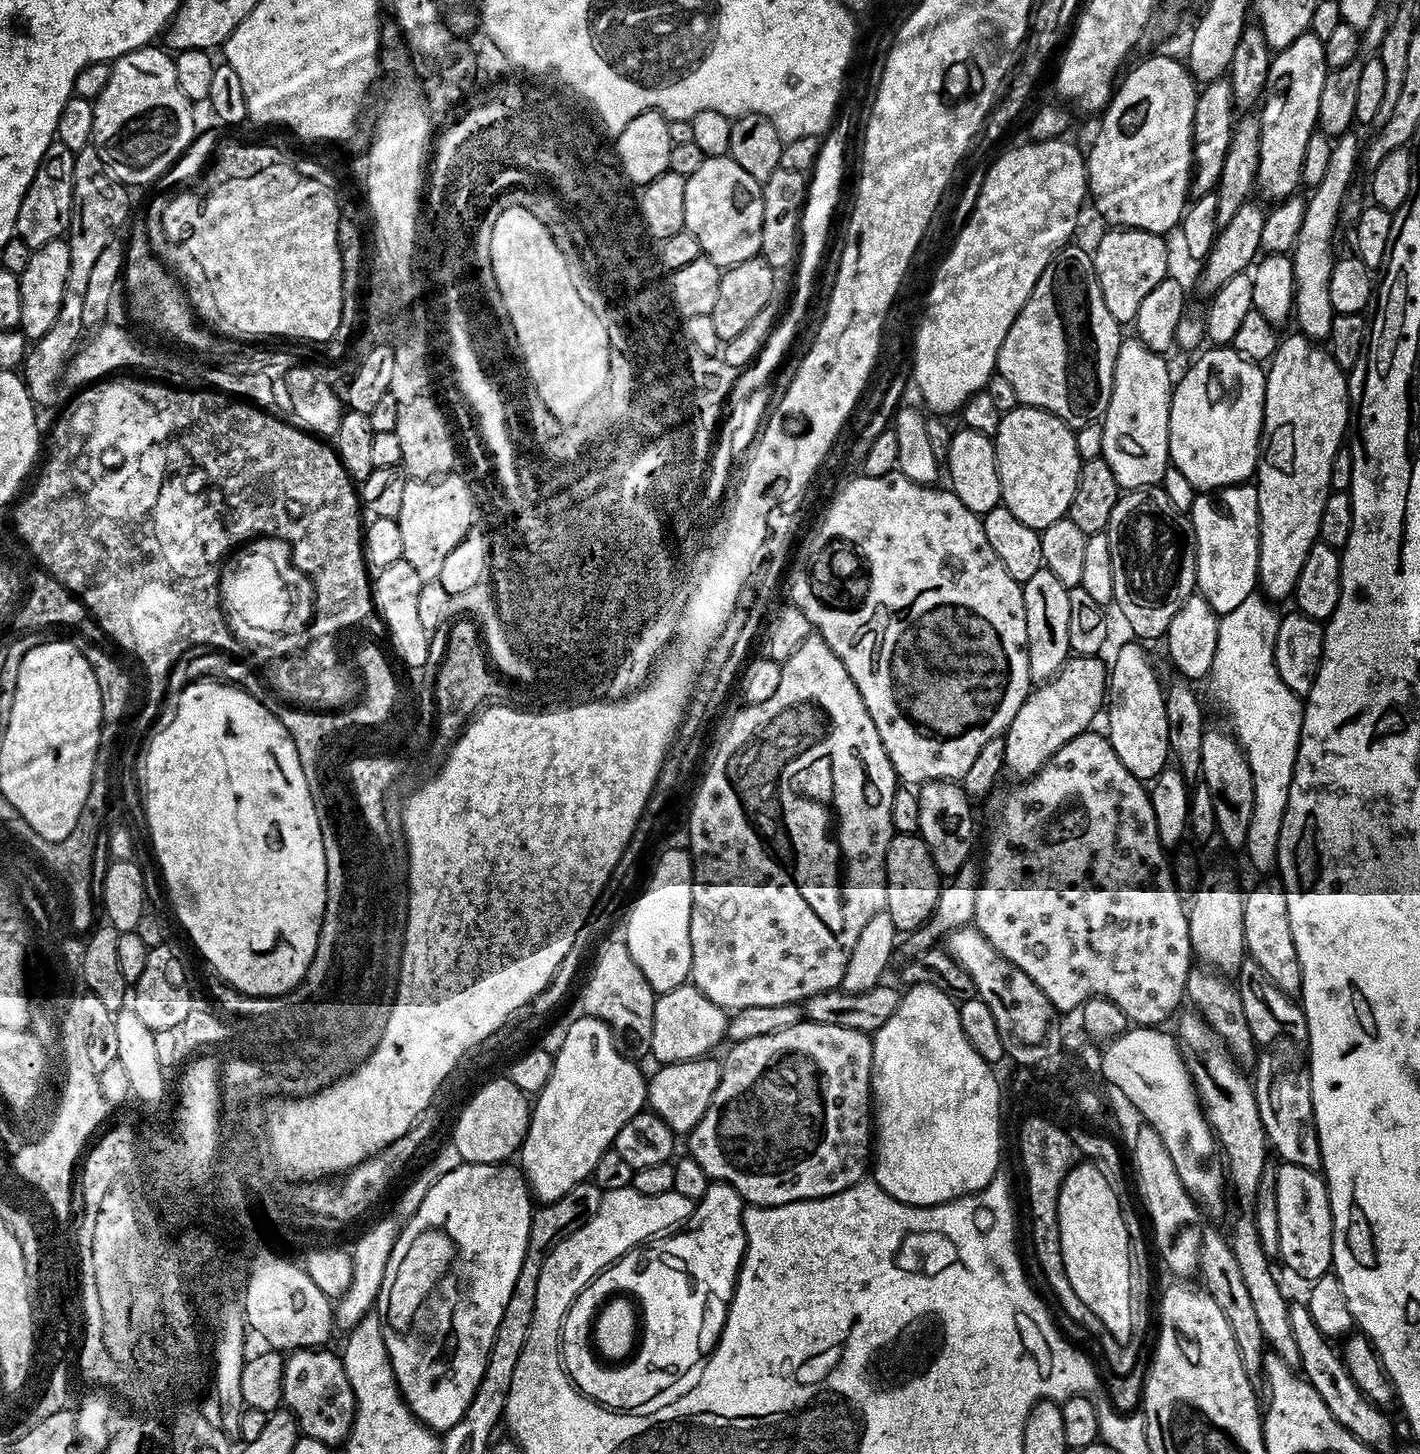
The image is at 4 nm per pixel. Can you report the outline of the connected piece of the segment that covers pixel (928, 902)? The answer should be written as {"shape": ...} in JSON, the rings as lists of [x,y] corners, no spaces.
{"shape":[[[902,833],[893,835],[886,850],[886,911],[894,922],[897,933],[911,934],[922,924],[928,922],[929,916],[936,910],[942,887],[941,873],[936,871],[930,850],[920,835]]]}

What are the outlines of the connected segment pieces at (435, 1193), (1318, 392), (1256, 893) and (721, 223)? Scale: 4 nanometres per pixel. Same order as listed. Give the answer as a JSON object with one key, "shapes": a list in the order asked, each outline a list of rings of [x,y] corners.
{"shapes":[[[[512,1162],[503,1164],[466,1164],[460,1163],[450,1174],[442,1174],[434,1186],[422,1198],[418,1210],[407,1217],[399,1229],[399,1236],[390,1251],[386,1262],[385,1276],[382,1278],[380,1292],[377,1294],[375,1311],[380,1317],[380,1325],[384,1331],[385,1348],[388,1351],[392,1372],[396,1376],[396,1385],[400,1388],[400,1396],[408,1404],[408,1408],[427,1428],[437,1434],[443,1434],[464,1417],[474,1394],[478,1390],[478,1382],[482,1382],[482,1374],[486,1370],[486,1362],[490,1354],[490,1346],[494,1342],[494,1334],[498,1330],[498,1322],[502,1322],[502,1310],[506,1310],[506,1302],[510,1302],[510,1294],[514,1294],[514,1282],[518,1282],[518,1270],[522,1270],[522,1258],[526,1254],[526,1246],[530,1238],[530,1222],[534,1211],[534,1197],[526,1183],[523,1168]]],[[[1303,334],[1288,336],[1279,341],[1276,351],[1266,368],[1264,378],[1264,429],[1260,432],[1260,459],[1256,461],[1254,483],[1258,494],[1258,518],[1260,519],[1260,557],[1258,558],[1258,588],[1267,599],[1281,602],[1293,595],[1298,582],[1298,574],[1302,570],[1302,562],[1306,562],[1306,554],[1310,554],[1310,546],[1318,542],[1320,523],[1322,522],[1322,506],[1330,491],[1330,470],[1334,462],[1334,454],[1345,443],[1344,431],[1350,428],[1350,401],[1348,399],[1348,377],[1345,369],[1334,362],[1331,351],[1319,343],[1313,342]]],[[[1283,883],[1260,884],[1244,892],[1242,930],[1247,955],[1262,970],[1266,970],[1270,982],[1288,996],[1295,997],[1302,986],[1302,966],[1298,962],[1298,946],[1294,946],[1294,930],[1290,930],[1290,910],[1286,906]]],[[[710,156],[686,177],[685,229],[698,238],[701,253],[720,269],[760,256],[762,242],[762,184],[750,178],[731,156]]]]}

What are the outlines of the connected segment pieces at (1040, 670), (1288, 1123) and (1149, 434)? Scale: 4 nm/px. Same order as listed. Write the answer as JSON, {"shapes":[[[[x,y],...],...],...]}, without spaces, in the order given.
{"shapes":[[[[1046,567],[1040,568],[1022,586],[1024,590],[1024,605],[1026,606],[1026,638],[1028,639],[1028,669],[1033,681],[1047,682],[1064,667],[1065,660],[1070,656],[1070,634],[1066,629],[1070,626],[1070,598],[1068,588],[1050,574]]],[[[1277,1042],[1261,1051],[1254,1065],[1256,1076],[1252,1080],[1252,1089],[1271,1151],[1275,1155],[1277,1152],[1281,1156],[1279,1159],[1285,1164],[1316,1170],[1320,1168],[1322,1150],[1314,1122],[1312,1077],[1301,1067],[1301,1057],[1299,1060],[1295,1051],[1297,1049],[1288,1042]]],[[[1135,338],[1121,339],[1112,371],[1112,393],[1102,423],[1102,455],[1121,489],[1159,485],[1170,467],[1168,427],[1174,375],[1165,357]]]]}

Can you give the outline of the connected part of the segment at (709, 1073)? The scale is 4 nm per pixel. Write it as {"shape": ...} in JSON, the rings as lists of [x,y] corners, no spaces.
{"shape":[[[701,1058],[698,1060],[683,1060],[673,1064],[660,1064],[657,1072],[647,1077],[648,1103],[647,1107],[670,1126],[677,1134],[687,1134],[698,1126],[702,1114],[706,1114],[706,1106],[710,1106],[710,1098],[714,1098],[714,1090],[718,1090],[720,1081],[719,1059]]]}

